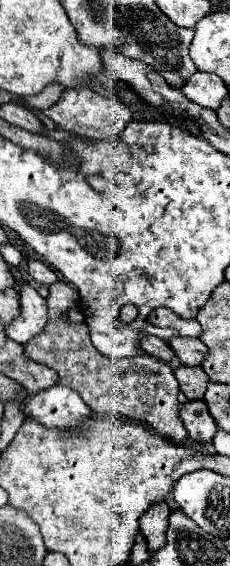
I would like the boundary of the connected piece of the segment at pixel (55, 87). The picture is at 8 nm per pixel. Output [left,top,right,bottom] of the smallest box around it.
[25,83,63,109]

